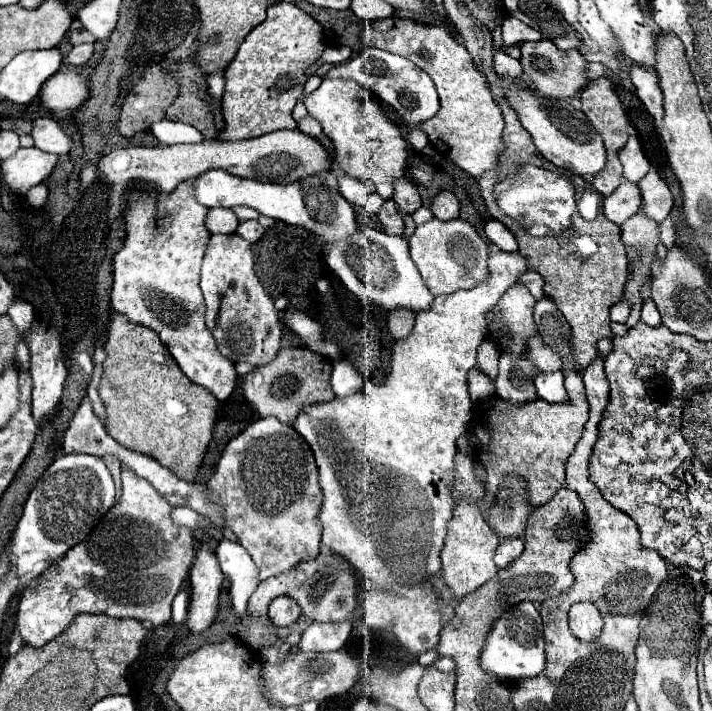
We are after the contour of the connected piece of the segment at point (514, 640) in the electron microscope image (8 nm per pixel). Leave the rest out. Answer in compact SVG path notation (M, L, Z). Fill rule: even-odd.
M523 601L511 607L511 611L507 611L505 617L493 623L493 629L489 631L483 653L481 653L481 665L487 671L495 673L497 677L509 679L509 681L537 677L545 669L543 621L531 601Z

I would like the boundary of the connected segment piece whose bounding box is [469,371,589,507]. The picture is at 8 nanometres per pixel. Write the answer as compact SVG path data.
M563 371L565 373L565 387L569 391L569 403L547 403L541 399L511 405L501 401L499 397L489 397L485 401L475 403L475 413L469 431L475 437L475 457L481 461L487 481L485 489L489 497L495 499L497 491L505 483L507 475L525 479L525 489L529 493L527 503L531 507L547 503L557 489L565 485L565 463L573 453L577 441L581 439L583 425L587 423L587 395L583 389L583 379L577 371Z

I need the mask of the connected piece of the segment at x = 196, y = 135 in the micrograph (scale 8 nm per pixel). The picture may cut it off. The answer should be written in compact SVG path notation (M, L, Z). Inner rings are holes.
M161 119L151 125L151 133L157 137L161 145L177 145L177 143L201 143L203 135L187 125L187 123L175 123L169 119Z

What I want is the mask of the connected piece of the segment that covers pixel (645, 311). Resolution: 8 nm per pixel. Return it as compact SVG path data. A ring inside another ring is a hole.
M649 297L643 301L643 307L641 307L641 321L651 325L651 327L657 327L661 325L661 317L659 317L659 311L655 307L655 301Z

